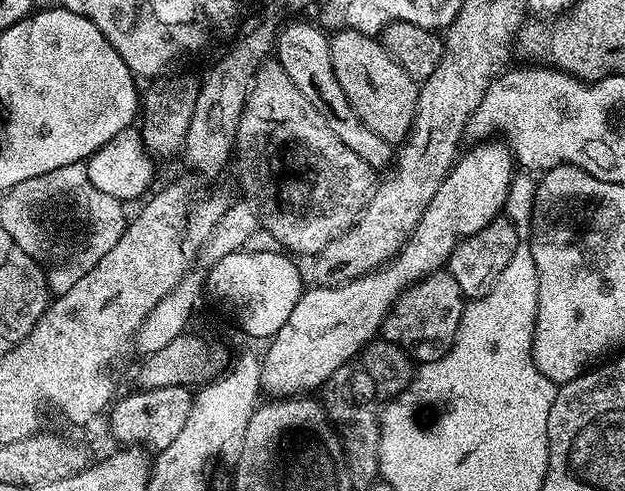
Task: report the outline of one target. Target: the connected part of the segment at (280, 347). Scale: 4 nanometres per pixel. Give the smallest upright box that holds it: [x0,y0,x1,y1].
[261,141,516,397]

